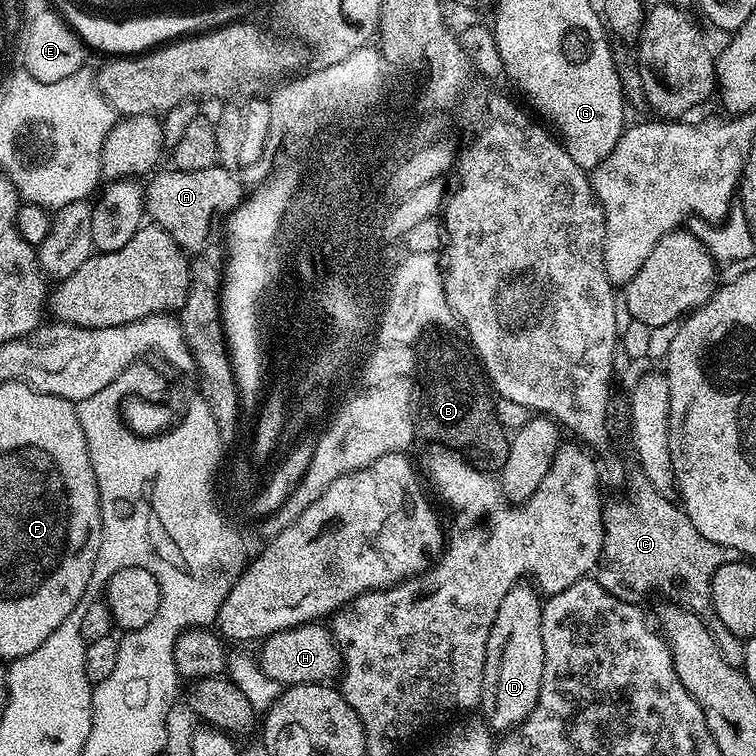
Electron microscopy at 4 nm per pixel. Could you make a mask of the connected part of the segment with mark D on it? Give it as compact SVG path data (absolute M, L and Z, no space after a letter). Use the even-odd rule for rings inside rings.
M531 583L515 584L502 598L494 614L494 626L486 642L486 662L482 670L482 694L478 705L483 719L496 734L507 734L534 710L542 690L546 650L542 646L544 600Z

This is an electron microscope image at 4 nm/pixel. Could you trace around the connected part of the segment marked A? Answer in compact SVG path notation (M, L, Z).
M217 166L193 172L157 171L144 188L144 211L147 219L164 228L185 253L197 254L213 247L216 228L223 229L226 221L246 199L246 188L240 185L233 169Z

